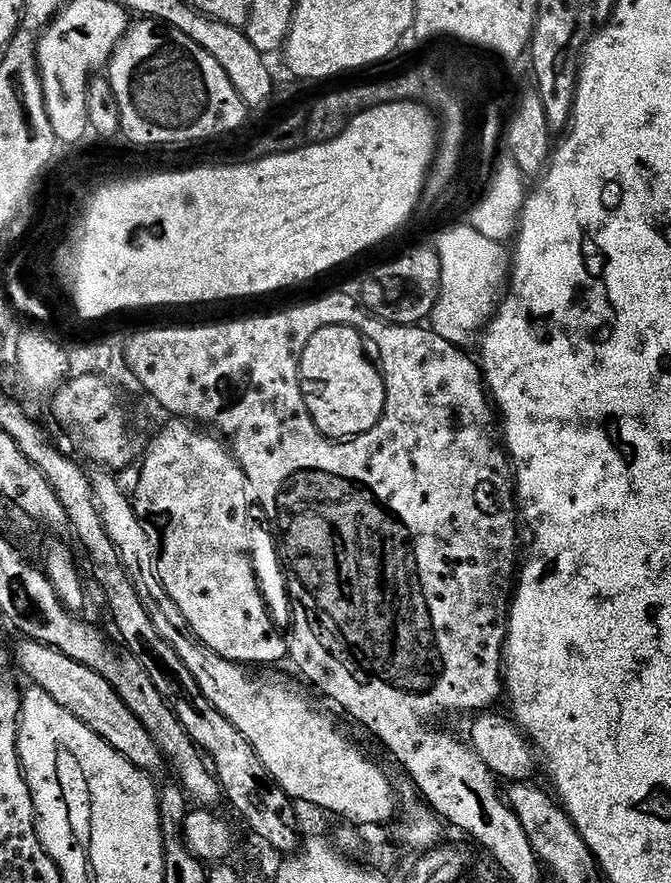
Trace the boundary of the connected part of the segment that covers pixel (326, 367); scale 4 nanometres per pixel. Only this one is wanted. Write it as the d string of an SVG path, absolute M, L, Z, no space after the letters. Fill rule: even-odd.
M351 324L326 326L328 332L320 331L320 336L308 344L308 352L304 352L304 362L314 362L314 425L337 442L374 430L384 416L383 374L375 363L364 364L369 357L366 343L359 327L348 332L350 327Z

